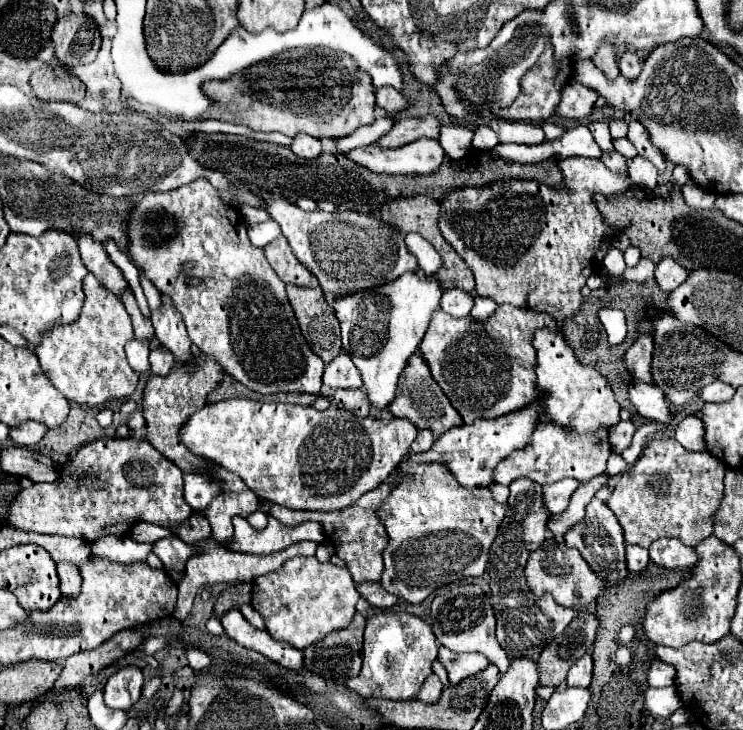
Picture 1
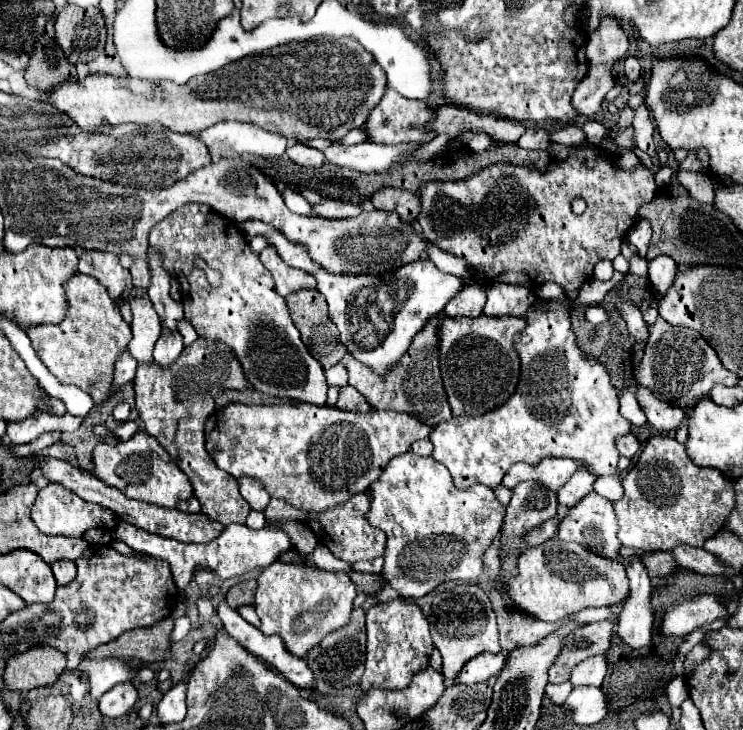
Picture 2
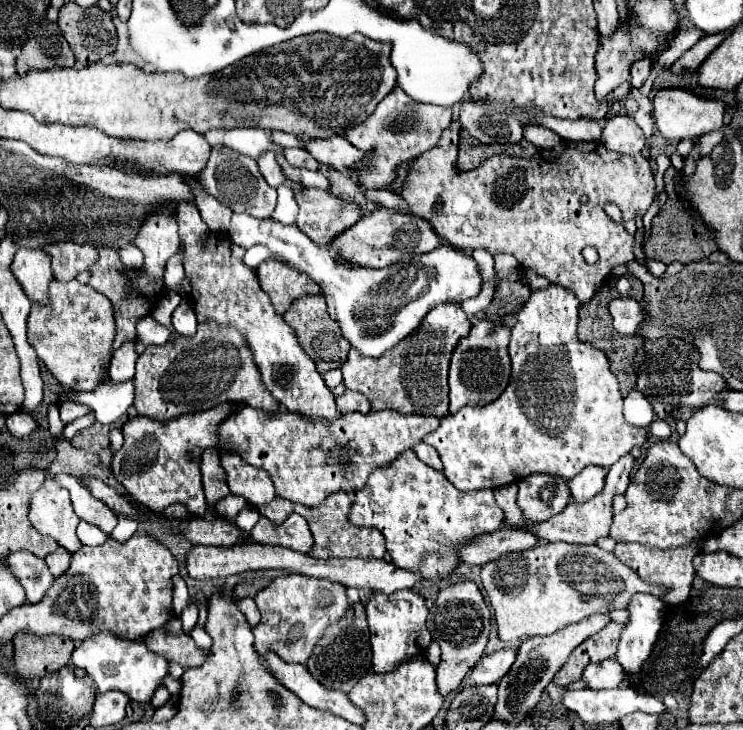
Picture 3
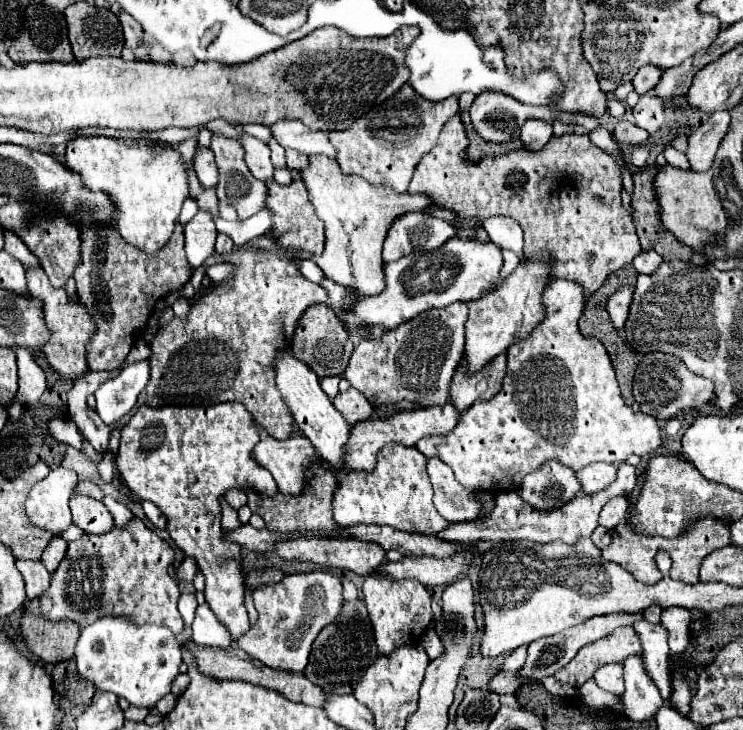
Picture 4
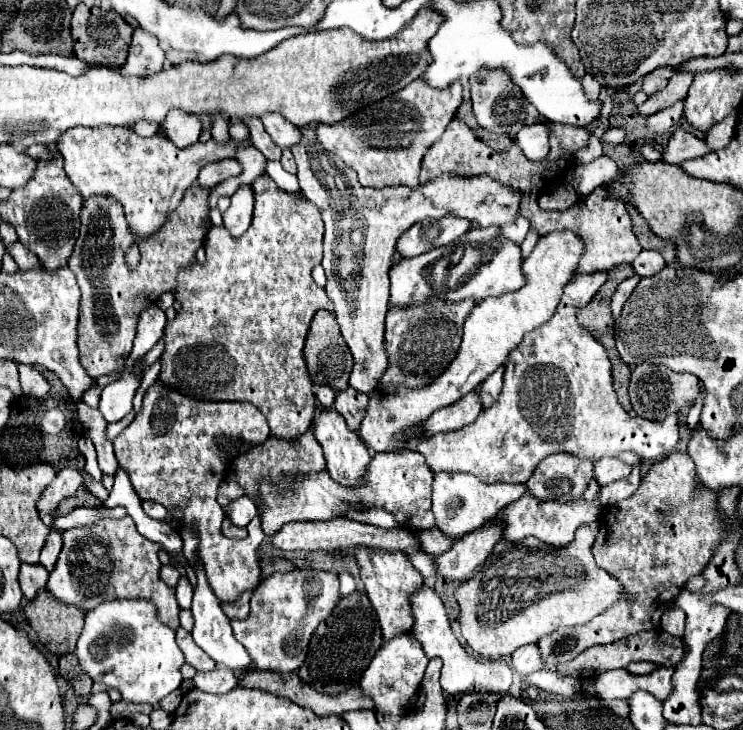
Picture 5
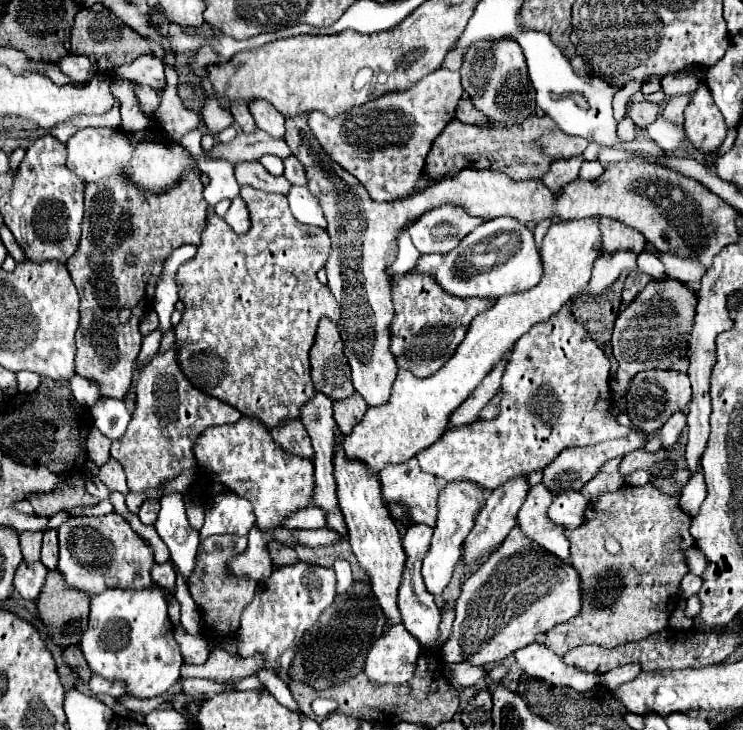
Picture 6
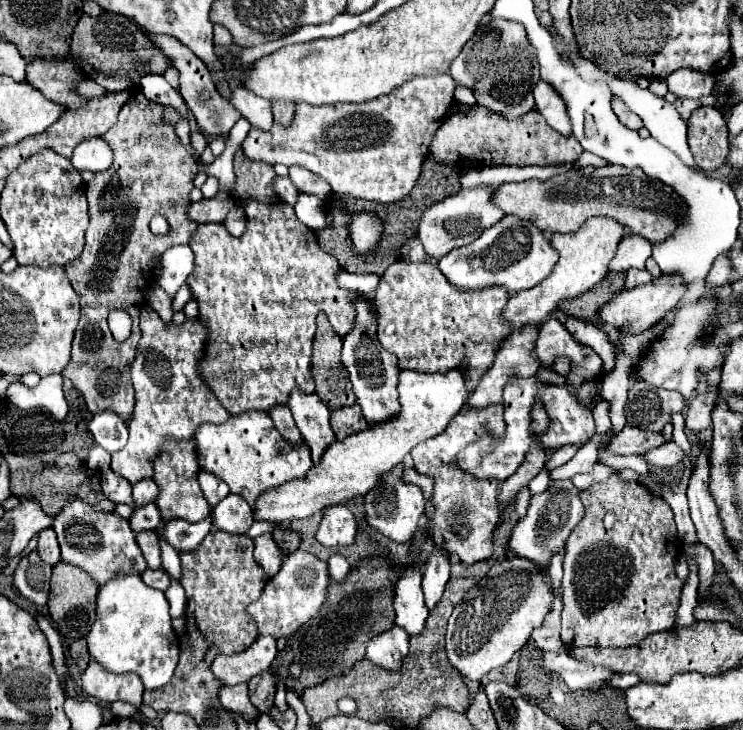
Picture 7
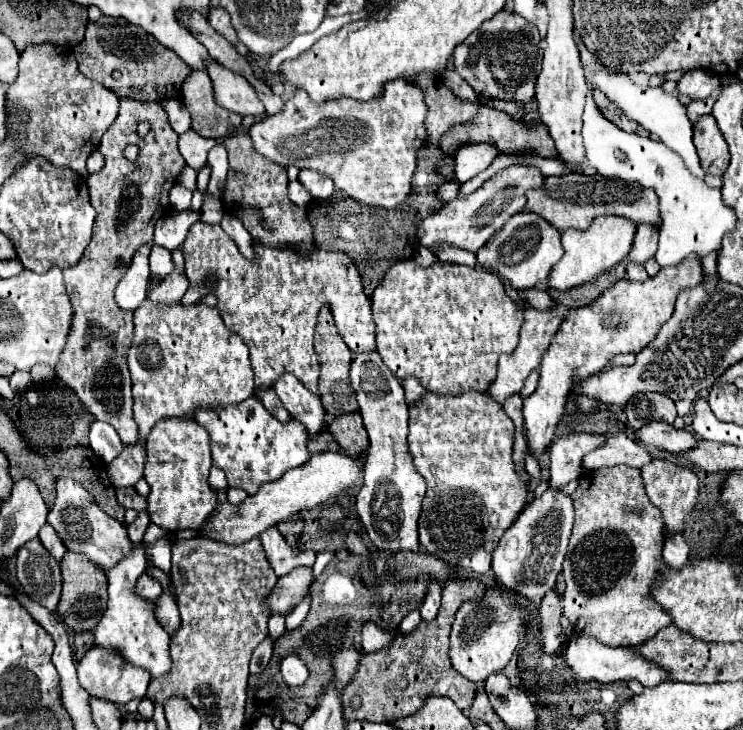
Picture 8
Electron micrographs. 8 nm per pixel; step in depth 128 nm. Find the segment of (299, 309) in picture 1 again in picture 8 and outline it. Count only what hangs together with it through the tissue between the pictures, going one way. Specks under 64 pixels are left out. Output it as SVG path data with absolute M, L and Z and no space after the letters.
M322 306L320 314L318 314L318 324L316 324L316 334L314 334L314 348L316 348L316 354L320 358L320 400L322 400L324 410L330 416L358 412L356 394L354 394L354 388L350 386L350 376L348 376L350 364L352 364L352 352L348 350L346 342L338 334L332 312L330 312L328 306Z

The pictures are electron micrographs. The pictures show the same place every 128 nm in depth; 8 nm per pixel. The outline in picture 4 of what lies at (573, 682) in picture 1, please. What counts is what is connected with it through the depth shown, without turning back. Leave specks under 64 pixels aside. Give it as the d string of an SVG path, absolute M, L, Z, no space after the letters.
M608 664L608 666L602 666L600 670L596 670L594 680L596 680L596 684L598 684L602 690L620 696L620 694L624 692L622 672L624 672L622 664Z

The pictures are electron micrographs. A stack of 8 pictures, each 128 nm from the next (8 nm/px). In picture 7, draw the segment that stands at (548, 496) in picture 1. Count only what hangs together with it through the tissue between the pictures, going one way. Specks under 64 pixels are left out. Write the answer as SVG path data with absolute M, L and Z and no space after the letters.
M668 442L656 450L650 450L648 454L644 454L644 458L650 464L650 468L666 470L666 468L672 468L672 466L684 462L684 452L674 442Z

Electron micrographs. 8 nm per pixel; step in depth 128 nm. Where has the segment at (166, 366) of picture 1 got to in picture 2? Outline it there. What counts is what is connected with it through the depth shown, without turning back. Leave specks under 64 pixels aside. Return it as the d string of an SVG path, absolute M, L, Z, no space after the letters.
M162 330L162 336L160 340L156 342L156 348L154 348L154 360L158 364L170 364L172 360L176 360L176 356L180 356L180 352L184 350L184 344L182 344L182 336L178 332L172 332L172 330Z

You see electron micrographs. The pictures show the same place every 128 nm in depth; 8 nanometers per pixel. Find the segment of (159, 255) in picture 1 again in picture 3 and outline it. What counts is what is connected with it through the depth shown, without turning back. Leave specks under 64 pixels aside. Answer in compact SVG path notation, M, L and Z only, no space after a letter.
M182 202L176 214L182 238L180 242L184 244L184 268L186 276L192 280L192 308L198 322L216 320L218 324L238 328L250 344L264 386L282 406L286 406L288 412L300 414L302 418L308 418L308 422L336 420L340 412L336 408L334 394L326 388L314 362L296 342L292 328L272 310L270 298L256 282L256 272L242 264L244 248L236 246L226 234L214 234L214 242L202 242L204 238L212 238L212 232L192 202Z

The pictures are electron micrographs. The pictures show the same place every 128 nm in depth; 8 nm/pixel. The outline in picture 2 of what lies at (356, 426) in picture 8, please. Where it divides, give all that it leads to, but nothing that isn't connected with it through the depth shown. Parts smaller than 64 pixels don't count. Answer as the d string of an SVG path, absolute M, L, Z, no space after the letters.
M344 386L340 388L340 398L336 402L338 410L354 410L354 412L370 412L370 404L364 400L364 396L352 388L352 386Z

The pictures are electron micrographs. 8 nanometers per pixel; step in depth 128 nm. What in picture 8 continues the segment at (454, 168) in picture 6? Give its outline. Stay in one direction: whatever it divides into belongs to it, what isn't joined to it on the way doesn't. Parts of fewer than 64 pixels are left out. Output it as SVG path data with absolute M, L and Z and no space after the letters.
M482 106L480 114L474 118L474 124L466 124L466 126L456 126L450 130L448 136L442 138L442 152L446 154L454 154L462 144L478 144L478 142L486 142L486 140L494 140L500 152L514 152L514 150L522 150L522 148L532 148L536 156L556 156L556 148L554 142L546 130L544 124L536 124L532 130L528 130L526 126L520 126L520 122L516 122L510 114Z

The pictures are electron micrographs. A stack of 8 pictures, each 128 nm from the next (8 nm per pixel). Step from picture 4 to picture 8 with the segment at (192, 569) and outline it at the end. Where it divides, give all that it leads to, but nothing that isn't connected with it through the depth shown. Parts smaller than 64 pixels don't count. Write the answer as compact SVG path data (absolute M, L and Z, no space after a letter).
M142 574L142 576L138 578L138 582L136 582L136 594L138 594L140 598L144 598L144 600L154 602L154 600L162 594L162 586L160 586L160 582L154 580L152 576Z

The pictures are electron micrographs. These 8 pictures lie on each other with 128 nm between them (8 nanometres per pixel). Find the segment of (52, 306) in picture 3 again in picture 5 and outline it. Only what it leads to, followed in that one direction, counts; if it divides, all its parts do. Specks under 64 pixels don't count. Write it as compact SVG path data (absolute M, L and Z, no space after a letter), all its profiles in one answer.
M14 242L8 248L8 254L16 260L20 270L30 270L32 266L38 266L38 256L34 252L30 252L26 246L22 246L20 242Z

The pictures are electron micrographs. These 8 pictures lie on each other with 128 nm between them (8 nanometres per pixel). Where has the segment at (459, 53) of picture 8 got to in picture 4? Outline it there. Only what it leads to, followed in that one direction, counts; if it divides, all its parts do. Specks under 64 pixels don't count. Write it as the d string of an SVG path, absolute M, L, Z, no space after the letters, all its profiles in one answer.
M482 92L476 96L472 108L470 108L470 116L472 116L472 124L478 130L478 134L488 140L488 142L510 142L514 138L518 138L520 134L520 126L526 122L526 118L536 118L536 120L545 120L554 124L556 121L567 125L578 125L591 131L596 129L599 124L592 115L573 114L568 112L559 112L550 110L550 108L542 108L542 106L530 106L530 104L520 104L514 98L508 98L502 92Z

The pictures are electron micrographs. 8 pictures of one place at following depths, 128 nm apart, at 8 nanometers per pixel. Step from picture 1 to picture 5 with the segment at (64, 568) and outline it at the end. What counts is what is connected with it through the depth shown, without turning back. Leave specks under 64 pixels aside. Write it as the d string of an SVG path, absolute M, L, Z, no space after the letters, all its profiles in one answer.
M52 530L46 538L46 544L42 548L42 554L40 554L40 564L46 568L46 570L52 570L54 564L56 564L56 558L60 554L60 546L62 546L62 536L60 532Z

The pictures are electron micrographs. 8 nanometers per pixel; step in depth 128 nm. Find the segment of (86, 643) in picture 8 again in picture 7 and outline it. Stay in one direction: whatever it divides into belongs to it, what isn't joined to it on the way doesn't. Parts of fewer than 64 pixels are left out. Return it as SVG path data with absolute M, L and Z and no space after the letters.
M80 638L80 640L74 640L68 648L70 652L70 658L78 664L80 670L84 670L90 662L90 654L88 654L88 646L86 646L86 638Z

